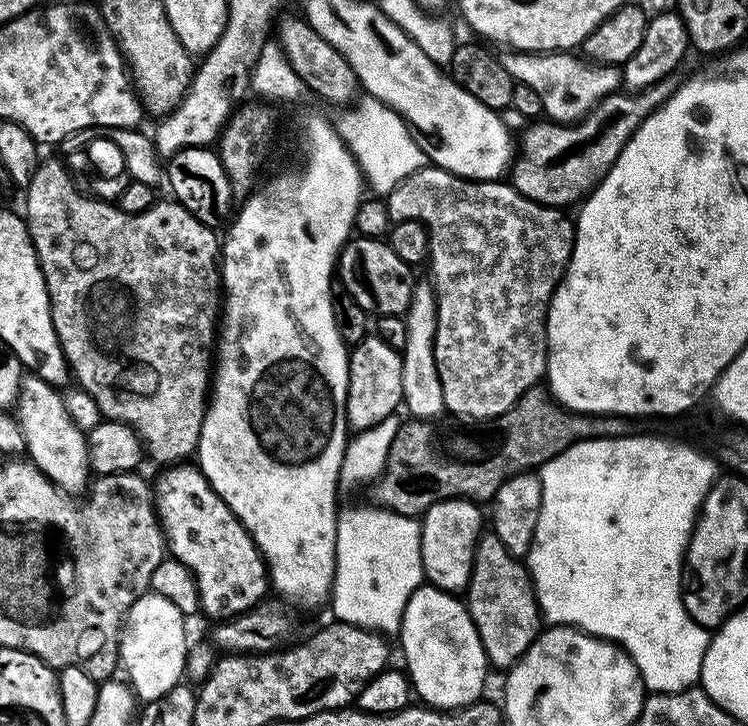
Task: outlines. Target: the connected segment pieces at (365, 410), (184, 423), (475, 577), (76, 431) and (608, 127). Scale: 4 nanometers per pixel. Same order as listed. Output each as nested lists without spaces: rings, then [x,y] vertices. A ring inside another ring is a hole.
[[[378,334],[365,335],[357,341],[348,357],[348,401],[346,414],[348,427],[365,432],[378,426],[387,416],[397,415],[403,401],[403,358],[397,349],[391,348]],[[372,335],[372,336],[371,336]]]
[[[48,160],[37,163],[36,172],[32,176],[32,181],[26,185],[26,192],[28,192],[28,216],[26,215],[26,223],[28,225],[28,237],[32,239],[32,245],[36,251],[36,256],[40,259],[40,269],[44,275],[46,282],[46,290],[48,291],[48,301],[50,302],[50,310],[52,311],[52,321],[54,322],[54,330],[58,334],[58,342],[64,351],[64,359],[68,361],[68,367],[74,380],[77,380],[79,387],[89,393],[89,395],[96,400],[97,406],[100,408],[101,417],[107,418],[109,421],[116,421],[118,423],[128,424],[133,431],[139,433],[140,441],[143,444],[143,451],[146,453],[147,459],[152,459],[154,463],[159,466],[171,466],[189,459],[188,456],[197,451],[200,447],[200,427],[204,421],[204,413],[208,407],[210,396],[210,381],[214,376],[214,349],[218,344],[218,321],[222,316],[222,248],[218,243],[217,233],[209,228],[207,224],[198,222],[196,218],[185,207],[182,207],[180,202],[167,198],[168,200],[160,199],[149,207],[144,212],[124,212],[115,203],[109,202],[103,198],[97,198],[95,195],[83,196],[82,193],[76,189],[74,181],[68,177],[68,172],[56,160]]]
[[[493,534],[481,535],[476,543],[466,596],[466,607],[485,648],[489,665],[493,669],[511,668],[540,635],[542,617],[527,567],[512,556],[506,545]]]
[[[26,374],[20,383],[16,419],[23,430],[25,451],[31,463],[46,473],[61,491],[73,494],[85,485],[86,488],[89,485],[88,478],[92,476],[88,440],[85,431],[70,419],[64,399],[57,392],[59,391],[53,385],[39,376]]]
[[[675,75],[662,78],[649,88],[641,88],[635,94],[629,94],[624,90],[617,90],[611,96],[602,98],[596,107],[582,120],[574,124],[558,124],[555,122],[532,122],[524,132],[524,137],[518,140],[518,155],[510,169],[510,183],[518,189],[526,198],[530,198],[539,204],[545,204],[551,208],[563,209],[564,204],[575,205],[583,201],[588,193],[604,179],[605,174],[611,170],[613,162],[622,154],[626,142],[639,130],[640,124],[651,112],[661,108],[670,97],[675,94],[678,80]]]

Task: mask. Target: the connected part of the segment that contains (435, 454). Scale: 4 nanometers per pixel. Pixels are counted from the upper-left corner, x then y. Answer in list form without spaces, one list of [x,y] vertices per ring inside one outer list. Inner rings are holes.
[[[544,386],[527,388],[525,392],[519,393],[518,399],[520,401],[513,408],[508,408],[505,412],[503,409],[493,420],[469,423],[464,436],[456,428],[435,428],[436,424],[431,419],[405,419],[400,425],[398,443],[394,450],[388,453],[388,462],[375,481],[375,503],[399,515],[420,518],[428,508],[443,500],[464,498],[475,502],[488,502],[493,499],[499,487],[512,476],[539,469],[541,464],[553,460],[579,440],[601,436],[627,436],[630,432],[629,421],[625,417],[607,414],[591,416],[560,407]]]

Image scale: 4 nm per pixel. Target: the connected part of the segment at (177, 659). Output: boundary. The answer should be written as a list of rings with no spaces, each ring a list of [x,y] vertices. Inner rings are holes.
[[[151,590],[136,599],[128,609],[124,622],[126,634],[120,644],[120,658],[139,701],[152,703],[181,683],[190,647],[184,624],[186,618],[181,611]]]

